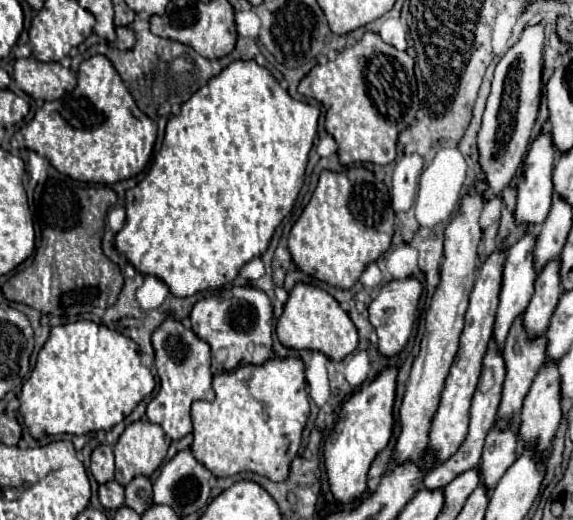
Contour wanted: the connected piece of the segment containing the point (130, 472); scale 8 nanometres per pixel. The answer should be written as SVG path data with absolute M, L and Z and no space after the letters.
M150 421L130 423L114 445L116 481L128 485L136 475L150 477L164 461L168 441L164 429Z

